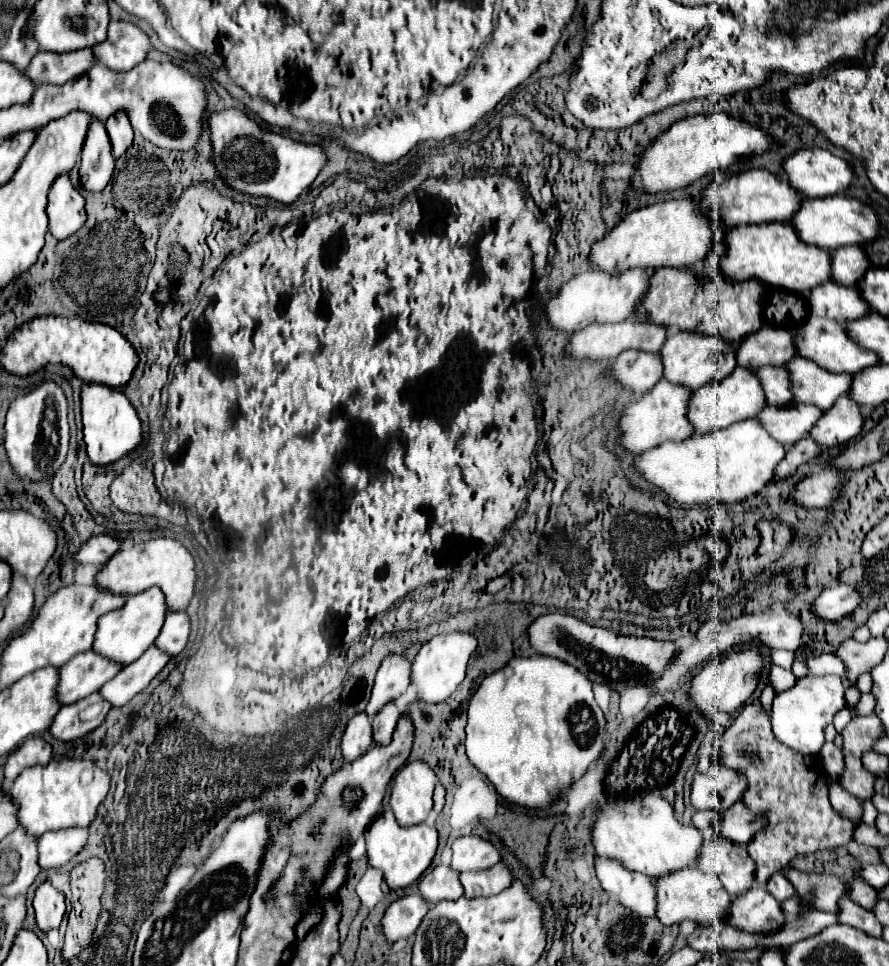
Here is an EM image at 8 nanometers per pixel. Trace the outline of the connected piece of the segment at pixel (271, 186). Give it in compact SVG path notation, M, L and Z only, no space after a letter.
M237 108L213 112L207 118L207 124L213 148L211 160L217 168L219 178L229 188L247 196L271 198L283 204L291 204L303 190L309 188L309 184L317 178L327 162L319 146L307 146L291 140L289 136L265 132Z

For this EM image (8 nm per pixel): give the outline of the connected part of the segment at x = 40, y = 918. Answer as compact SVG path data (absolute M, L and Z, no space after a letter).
M43 882L33 898L33 908L37 914L37 926L41 930L59 928L65 914L65 896L51 886L51 882Z

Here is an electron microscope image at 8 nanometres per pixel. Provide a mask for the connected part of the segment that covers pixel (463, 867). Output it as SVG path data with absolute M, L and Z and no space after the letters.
M463 836L463 838L457 838L451 846L453 850L453 858L451 858L451 870L455 872L479 872L483 868L491 868L495 866L501 856L499 856L499 850L481 840L481 838L475 838L475 836Z

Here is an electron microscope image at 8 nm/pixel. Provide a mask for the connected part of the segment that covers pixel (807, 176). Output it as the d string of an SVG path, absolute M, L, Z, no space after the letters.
M805 148L805 150L797 150L793 156L789 156L783 162L783 170L787 174L787 182L789 186L799 192L799 196L835 196L835 194L843 194L849 184L851 184L851 166L839 158L833 156L829 150L823 148Z

